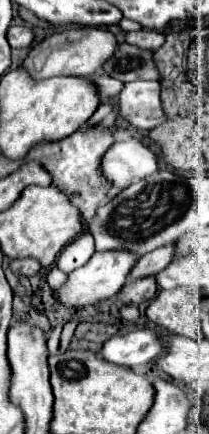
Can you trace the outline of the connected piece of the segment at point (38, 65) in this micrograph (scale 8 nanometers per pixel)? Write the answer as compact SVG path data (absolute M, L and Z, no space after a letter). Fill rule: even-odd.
M99 27L67 29L67 31L61 31L61 33L53 33L45 41L35 45L29 51L29 55L25 57L21 67L33 79L47 79L47 77L57 77L57 75L91 77L115 53L115 47L117 47L117 41L115 41L113 33L109 33L107 29L99 29Z

